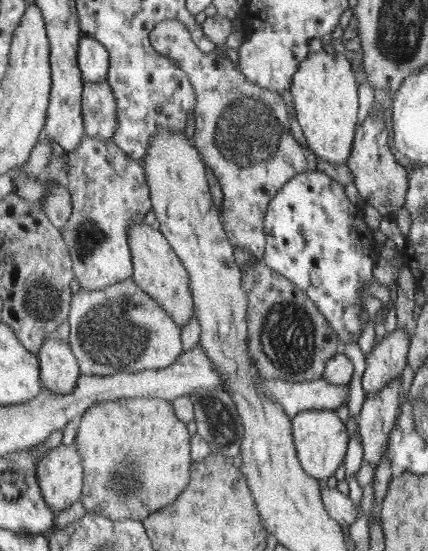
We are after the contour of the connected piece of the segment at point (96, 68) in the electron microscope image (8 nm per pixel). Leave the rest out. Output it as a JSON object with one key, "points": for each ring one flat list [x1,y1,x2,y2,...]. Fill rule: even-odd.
{"points":[[83,34,79,48,79,65,85,83,99,83,108,77,110,52,103,43,93,39,91,35]]}

